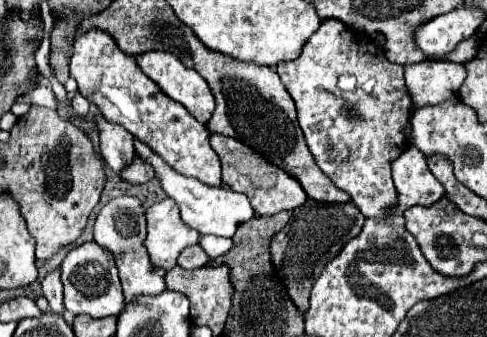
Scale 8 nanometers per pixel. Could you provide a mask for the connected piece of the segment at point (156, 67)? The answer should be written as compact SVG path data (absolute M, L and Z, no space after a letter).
M147 51L147 53L141 53L135 57L137 65L141 67L141 71L153 79L159 89L171 97L173 101L181 103L183 107L189 109L189 113L199 121L199 123L205 123L211 115L213 115L213 109L215 109L215 101L213 101L213 95L209 93L209 87L207 87L207 81L195 73L193 69L187 69L173 53L167 53L167 51Z

